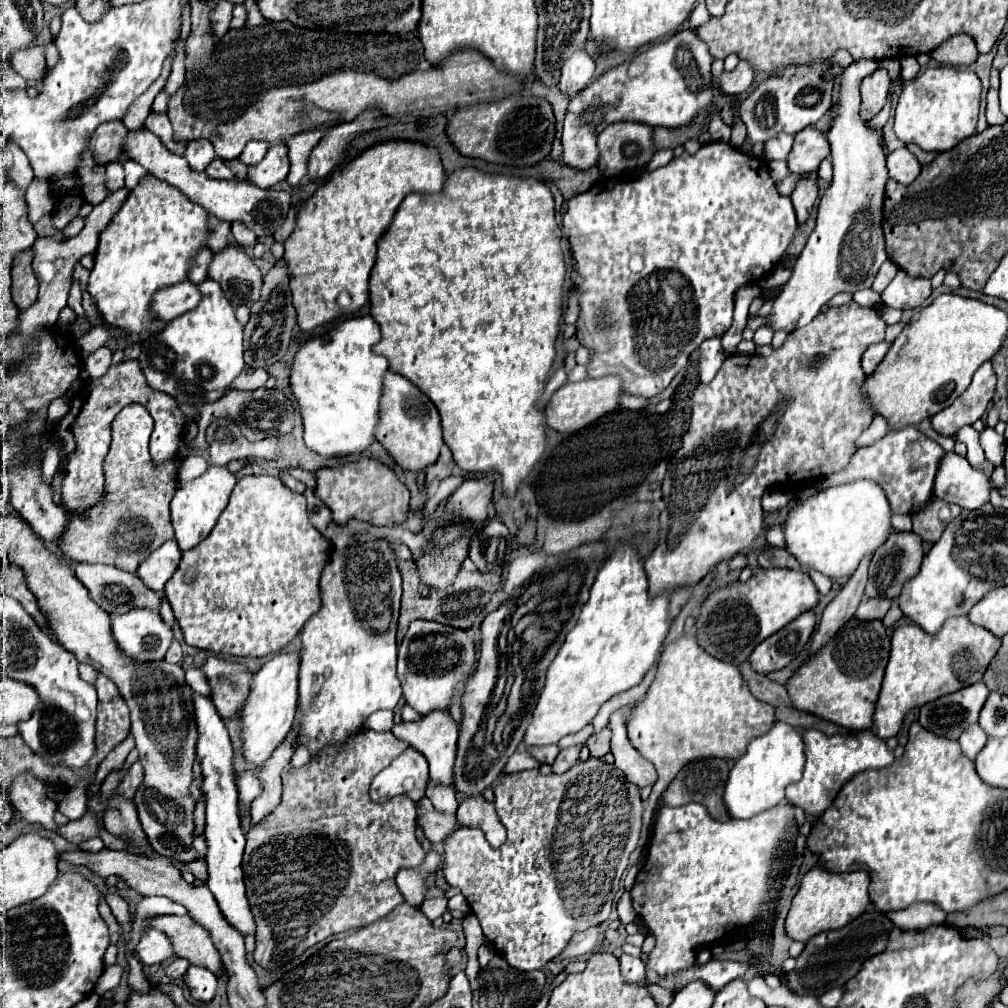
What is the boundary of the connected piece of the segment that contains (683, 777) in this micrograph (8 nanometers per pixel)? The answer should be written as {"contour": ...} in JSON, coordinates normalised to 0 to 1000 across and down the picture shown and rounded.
{"contour":[[[694,753],[694,755],[687,755],[683,757],[675,767],[673,771],[663,779],[663,783],[657,787],[657,795],[661,799],[681,799],[685,795],[690,795],[690,797],[696,797],[700,799],[700,803],[704,805],[704,809],[710,813],[710,814],[720,814],[724,813],[724,807],[722,803],[718,801],[718,795],[716,795],[716,789],[718,789],[718,781],[720,781],[720,775],[722,775],[722,767],[724,767],[724,757],[720,753]]]}

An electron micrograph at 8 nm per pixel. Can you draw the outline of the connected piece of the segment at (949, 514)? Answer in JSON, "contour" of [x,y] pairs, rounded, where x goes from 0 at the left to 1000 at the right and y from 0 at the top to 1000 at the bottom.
{"contour":[[[923,495],[911,509],[905,511],[907,517],[907,529],[911,529],[917,537],[929,539],[938,521],[942,517],[946,517],[952,511],[954,503],[946,501],[946,499],[938,499],[935,495]]]}

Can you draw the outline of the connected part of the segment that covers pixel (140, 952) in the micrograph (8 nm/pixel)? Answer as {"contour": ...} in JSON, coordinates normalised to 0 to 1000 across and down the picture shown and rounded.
{"contour":[[[147,922],[135,939],[135,947],[143,957],[159,957],[173,947],[173,938],[169,938],[165,926],[157,922]]]}

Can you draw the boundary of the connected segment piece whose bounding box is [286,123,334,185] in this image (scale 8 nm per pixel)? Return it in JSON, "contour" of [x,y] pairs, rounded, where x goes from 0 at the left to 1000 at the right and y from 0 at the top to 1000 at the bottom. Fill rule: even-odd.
{"contour":[[[323,122],[323,126],[315,126],[315,128],[310,128],[310,130],[300,130],[298,134],[292,134],[288,140],[284,140],[286,158],[288,158],[288,172],[286,172],[284,180],[288,184],[296,184],[300,180],[300,176],[306,170],[306,156],[308,156],[310,148],[329,128],[331,128],[331,124]]]}

